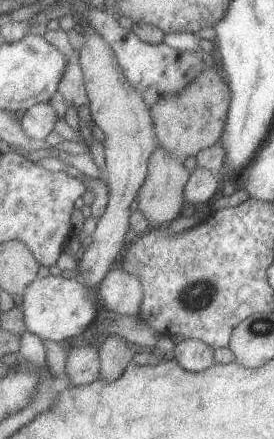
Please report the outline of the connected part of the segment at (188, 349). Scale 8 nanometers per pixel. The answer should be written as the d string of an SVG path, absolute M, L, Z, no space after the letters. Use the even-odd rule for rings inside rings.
M187 338L177 340L176 343L176 358L188 371L203 372L217 363L217 349L208 342Z

